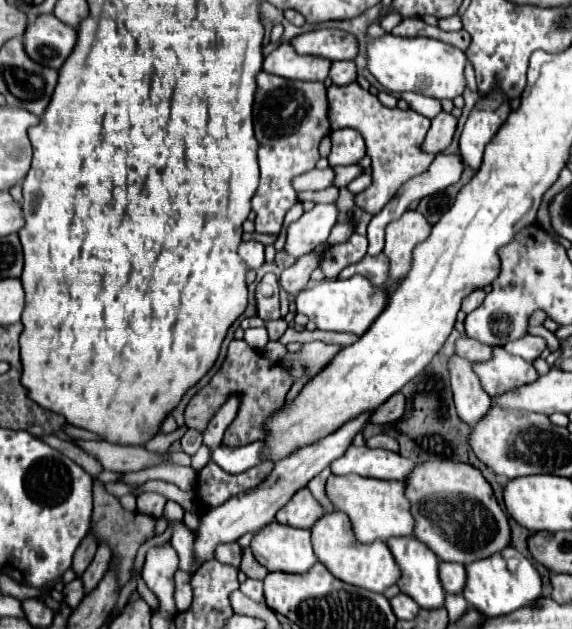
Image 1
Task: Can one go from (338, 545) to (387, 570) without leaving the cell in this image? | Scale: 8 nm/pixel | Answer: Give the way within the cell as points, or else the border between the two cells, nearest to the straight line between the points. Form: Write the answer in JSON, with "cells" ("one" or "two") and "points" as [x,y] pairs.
{"cells":"one","points":[[361,557]]}

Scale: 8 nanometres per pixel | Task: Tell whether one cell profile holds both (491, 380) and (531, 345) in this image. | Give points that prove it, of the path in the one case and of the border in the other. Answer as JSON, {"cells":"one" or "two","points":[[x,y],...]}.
{"cells":"two","points":[[504,347],[504,350],[506,350],[506,352],[509,352],[514,356],[519,356],[520,358],[527,360],[528,362],[533,362]]}

